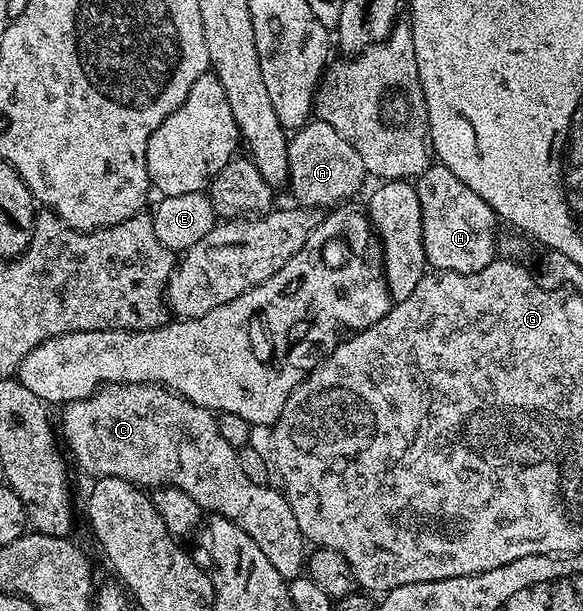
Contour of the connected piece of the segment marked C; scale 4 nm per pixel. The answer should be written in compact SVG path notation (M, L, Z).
M103 385L98 392L91 397L85 397L79 401L72 401L69 405L61 410L62 413L62 429L60 431L66 435L64 437L65 446L74 455L74 461L86 473L91 473L91 478L115 477L116 479L124 479L128 483L139 487L159 487L171 485L184 491L185 495L190 495L192 499L199 504L202 510L207 514L227 517L232 523L236 523L236 527L240 527L244 531L248 531L248 535L252 535L252 539L256 539L256 547L260 547L260 551L264 551L264 555L268 555L268 563L272 563L272 567L276 567L276 571L280 571L280 575L284 578L301 577L304 573L304 566L308 560L308 549L304 544L304 538L300 527L296 523L296 515L292 515L292 507L288 507L285 496L277 488L271 488L269 484L257 485L252 483L252 479L244 476L244 471L240 471L240 463L238 462L238 450L228 447L228 442L220 436L218 430L218 418L213 412L204 407L200 407L196 403L182 398L179 393L175 393L173 389L164 385Z

